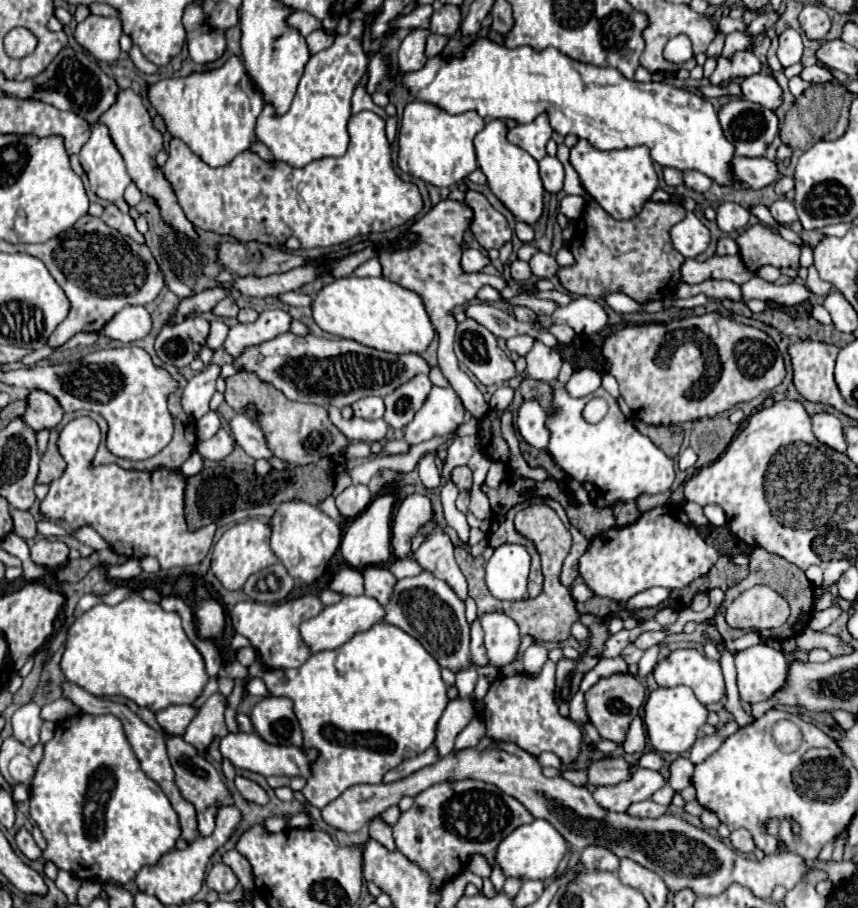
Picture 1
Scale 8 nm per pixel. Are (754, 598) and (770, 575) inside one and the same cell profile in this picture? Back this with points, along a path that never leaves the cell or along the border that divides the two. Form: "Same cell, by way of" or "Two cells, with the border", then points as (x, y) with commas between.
Two cells, with the border (729, 607), (746, 590), (754, 586), (766, 585), (780, 594), (782, 598), (785, 598), (785, 601), (788, 601), (791, 610), (788, 620)

